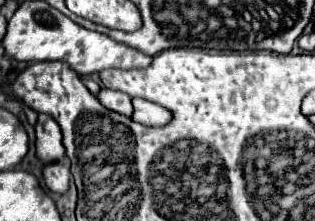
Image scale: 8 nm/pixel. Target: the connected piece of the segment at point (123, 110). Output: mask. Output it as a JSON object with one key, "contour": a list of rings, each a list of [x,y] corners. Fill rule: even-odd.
{"contour":[[[101,88],[99,94],[97,94],[99,102],[113,110],[113,112],[119,112],[123,116],[131,116],[133,114],[133,106],[131,106],[131,98],[123,92],[117,92],[117,90],[107,90],[107,88]]]}

